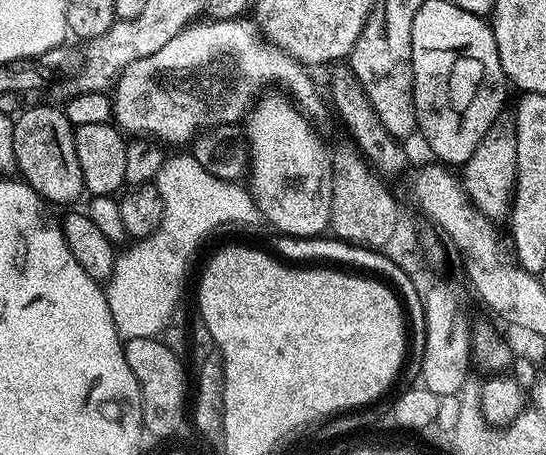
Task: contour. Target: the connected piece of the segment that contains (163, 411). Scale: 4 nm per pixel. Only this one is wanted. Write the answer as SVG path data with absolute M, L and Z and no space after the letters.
M144 337L124 342L127 367L135 377L141 392L141 423L146 434L156 439L172 438L173 432L187 421L187 395L185 399L185 369L181 366L182 358L167 349L163 340L157 337Z

